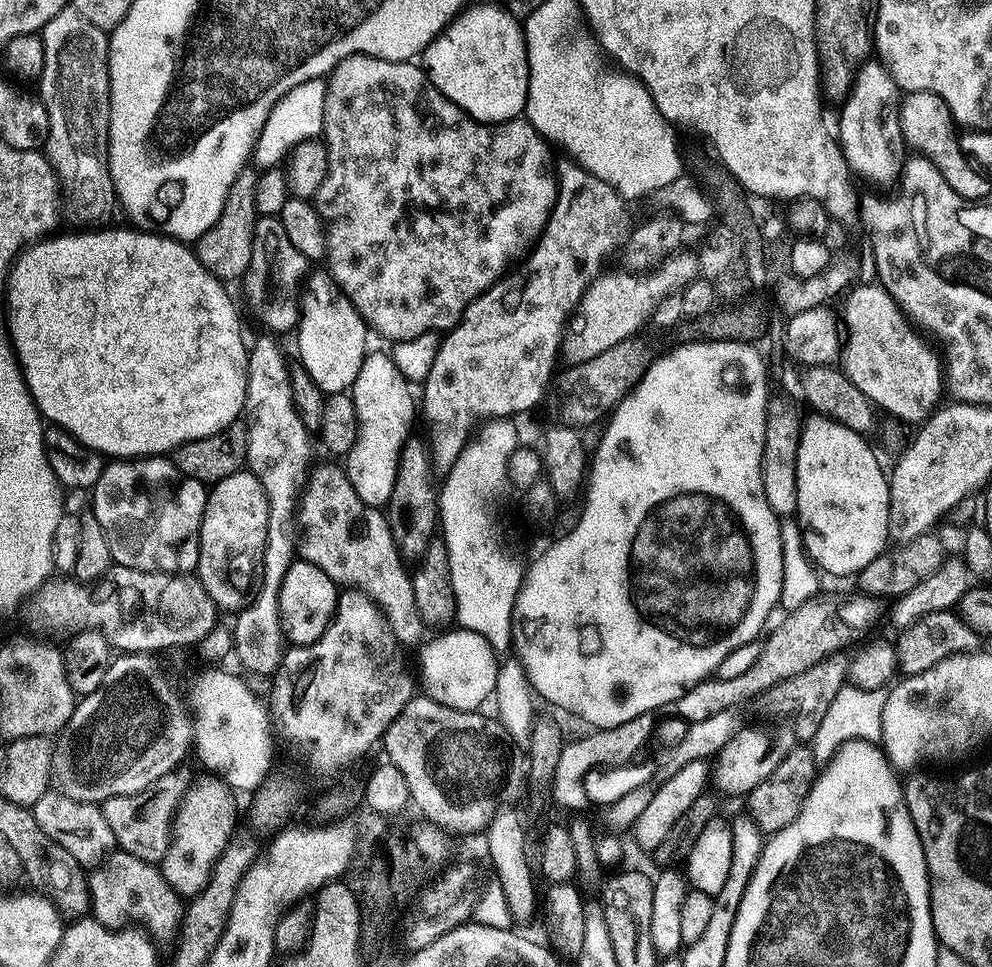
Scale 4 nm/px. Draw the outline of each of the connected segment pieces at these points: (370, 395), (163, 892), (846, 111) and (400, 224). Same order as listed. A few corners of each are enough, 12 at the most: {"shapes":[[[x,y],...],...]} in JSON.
{"shapes":[[[387,351],[350,389],[359,420],[344,469],[359,500],[392,499],[412,432],[411,383]],[[113,851],[88,876],[91,915],[175,933],[182,898],[155,863]],[[865,59],[842,101],[838,143],[857,177],[895,181],[902,93]],[[416,62],[328,73],[326,268],[447,330],[556,201],[527,118]]]}

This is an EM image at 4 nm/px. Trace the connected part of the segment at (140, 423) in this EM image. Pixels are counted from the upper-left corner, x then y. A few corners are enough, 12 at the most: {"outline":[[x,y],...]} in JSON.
{"outline":[[185,241],[8,269],[41,417],[104,458],[241,419],[249,345]]}

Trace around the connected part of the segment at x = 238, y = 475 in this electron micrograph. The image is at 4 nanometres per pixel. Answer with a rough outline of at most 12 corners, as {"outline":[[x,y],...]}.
{"outline":[[251,470],[211,485],[194,572],[239,609],[264,555],[268,499]]}

